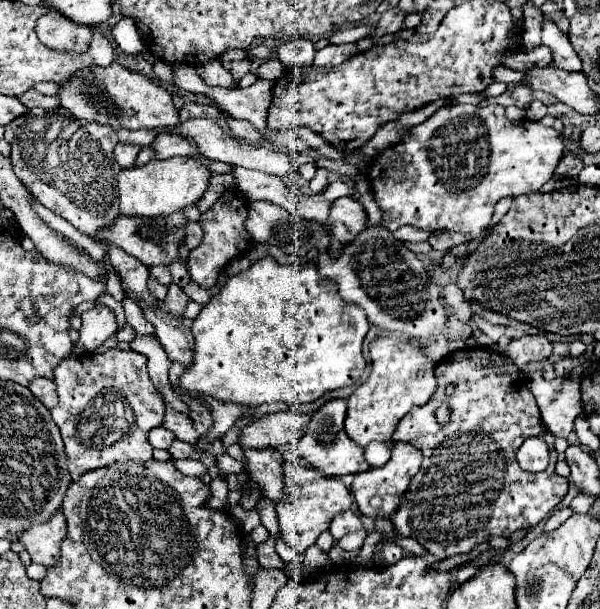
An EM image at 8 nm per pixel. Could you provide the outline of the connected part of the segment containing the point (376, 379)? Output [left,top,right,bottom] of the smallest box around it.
[346,336,436,448]

